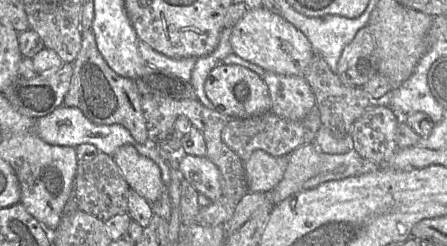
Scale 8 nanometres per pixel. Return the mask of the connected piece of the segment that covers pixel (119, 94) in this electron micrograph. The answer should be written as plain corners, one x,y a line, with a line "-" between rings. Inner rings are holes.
90,29
81,32
80,50
72,63
70,87
63,105
80,109
86,118
98,125
119,124
129,130
141,144
148,141
148,132
142,111
142,96
134,80
117,75
99,53

